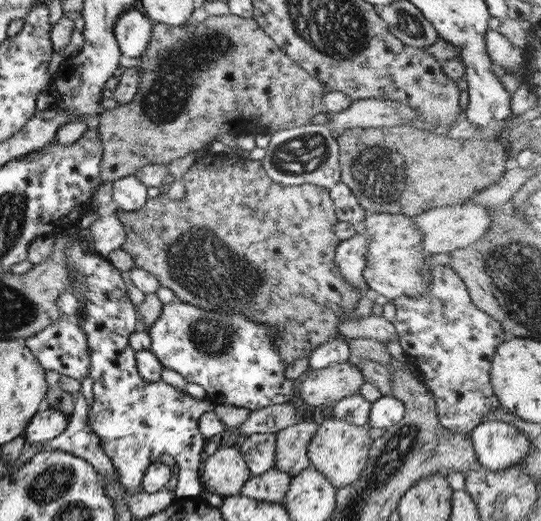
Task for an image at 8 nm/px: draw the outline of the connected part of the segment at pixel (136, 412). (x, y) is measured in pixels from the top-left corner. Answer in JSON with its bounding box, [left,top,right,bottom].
[64,234,213,500]

